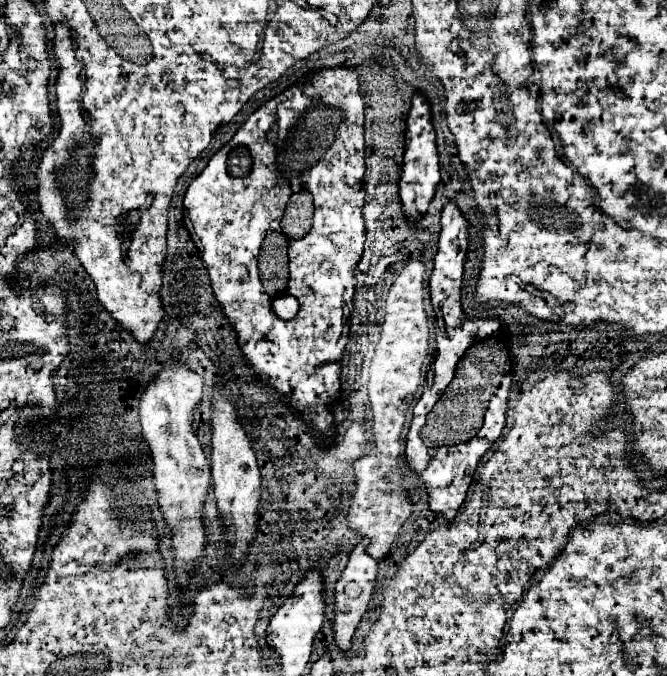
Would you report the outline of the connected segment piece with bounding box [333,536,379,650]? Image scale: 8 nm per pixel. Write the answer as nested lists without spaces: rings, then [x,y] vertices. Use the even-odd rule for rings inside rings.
[[[365,536],[359,538],[359,544],[353,548],[353,552],[349,554],[349,564],[343,570],[337,588],[335,588],[335,622],[333,622],[333,630],[335,630],[335,640],[339,644],[341,650],[349,650],[351,646],[351,636],[357,628],[357,624],[361,622],[363,614],[369,608],[369,602],[373,598],[373,590],[377,584],[377,572],[379,572],[379,562],[367,554],[367,546],[369,540]]]

